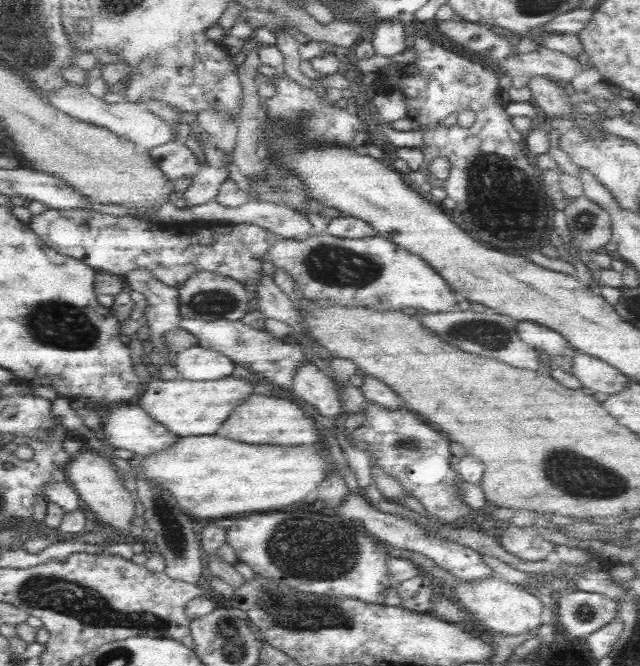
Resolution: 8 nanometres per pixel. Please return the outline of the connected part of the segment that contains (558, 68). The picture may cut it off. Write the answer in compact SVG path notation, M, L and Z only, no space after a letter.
M540 46L538 50L528 53L513 54L500 62L500 70L510 74L512 87L507 91L510 102L529 102L532 91L529 81L534 76L550 78L567 88L576 76L582 74L591 64L582 64L578 58L558 53Z

